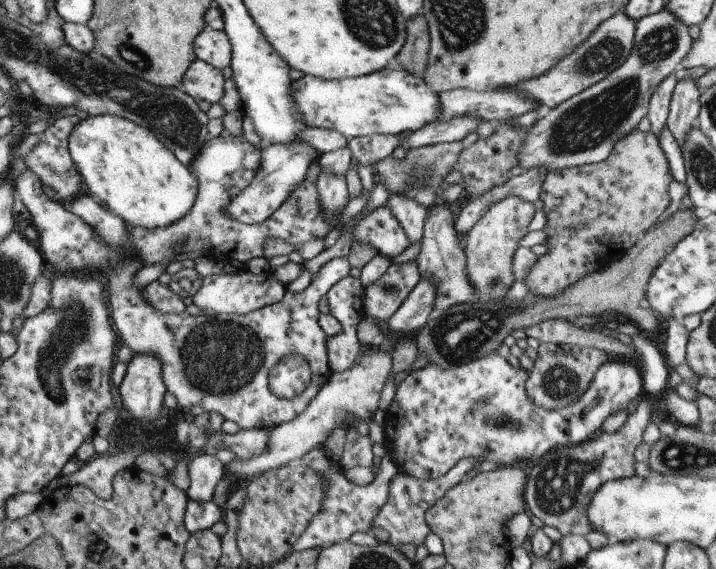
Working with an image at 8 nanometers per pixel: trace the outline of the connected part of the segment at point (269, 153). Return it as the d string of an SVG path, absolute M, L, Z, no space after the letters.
M305 141L263 146L262 168L258 171L251 186L241 191L237 198L234 198L232 204L226 207L226 211L235 220L247 224L266 223L281 208L295 187L305 180L307 168L313 164L313 160L317 161L321 157L322 153Z

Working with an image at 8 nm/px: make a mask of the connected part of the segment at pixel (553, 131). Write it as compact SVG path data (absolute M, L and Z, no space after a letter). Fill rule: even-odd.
M665 10L646 16L636 22L636 41L629 58L616 71L610 72L607 78L578 95L562 102L554 109L545 110L524 139L524 147L520 149L520 164L523 172L536 166L548 166L548 172L598 163L607 160L614 151L619 140L624 139L639 126L639 122L648 116L650 102L655 89L663 82L667 74L673 73L673 68L685 56L691 46L691 38L685 26L678 18Z

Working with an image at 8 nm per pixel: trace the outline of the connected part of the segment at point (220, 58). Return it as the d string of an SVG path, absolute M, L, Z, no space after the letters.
M205 28L196 39L197 59L204 60L217 68L231 66L233 45L225 31Z

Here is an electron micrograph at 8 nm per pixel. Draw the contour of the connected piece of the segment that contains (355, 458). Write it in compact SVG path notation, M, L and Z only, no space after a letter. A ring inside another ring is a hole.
M350 428L348 439L346 440L344 457L341 460L343 470L348 471L356 466L364 466L371 468L373 474L377 476L381 472L381 466L373 465L373 441L369 436L363 436L356 432L354 428Z

